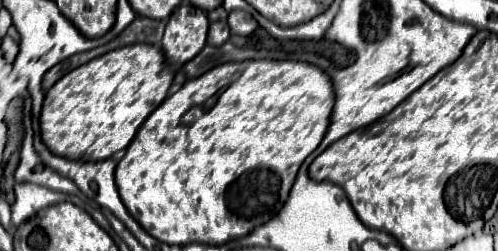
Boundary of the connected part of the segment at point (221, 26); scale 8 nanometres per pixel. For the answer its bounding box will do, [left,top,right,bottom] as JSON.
[207,21,229,45]

